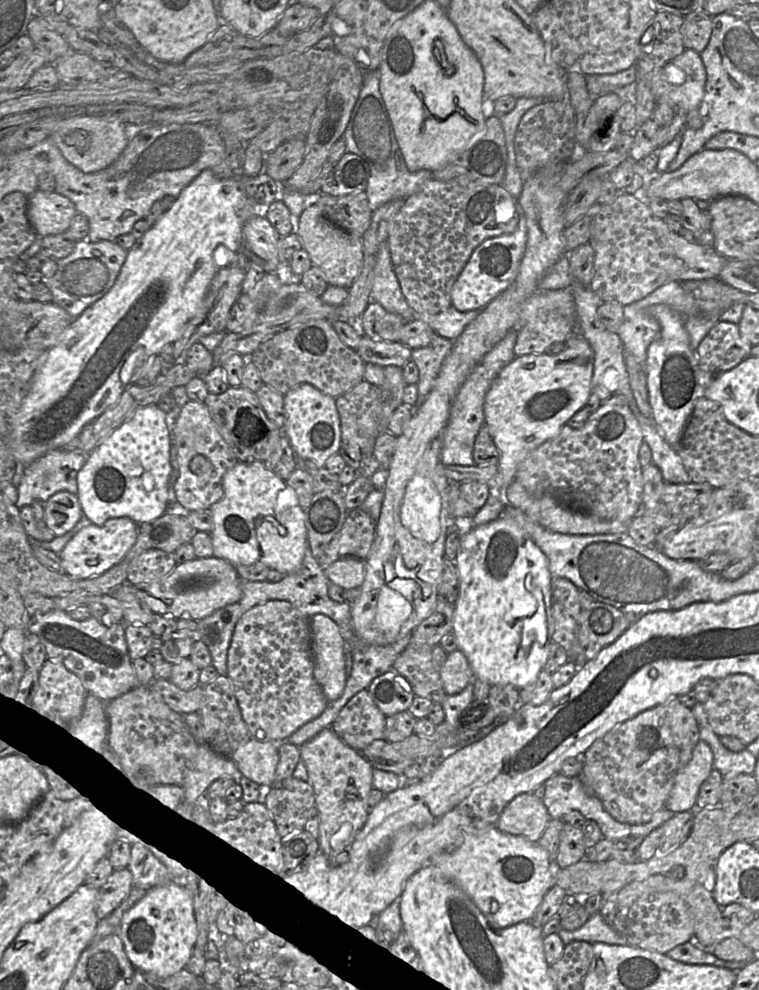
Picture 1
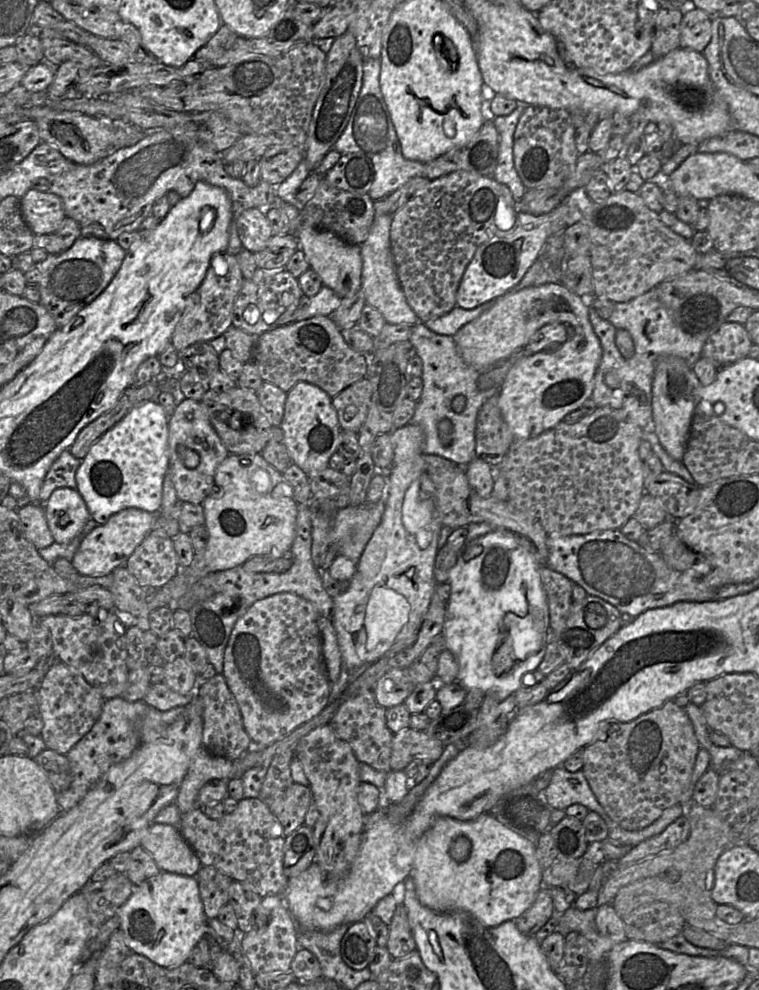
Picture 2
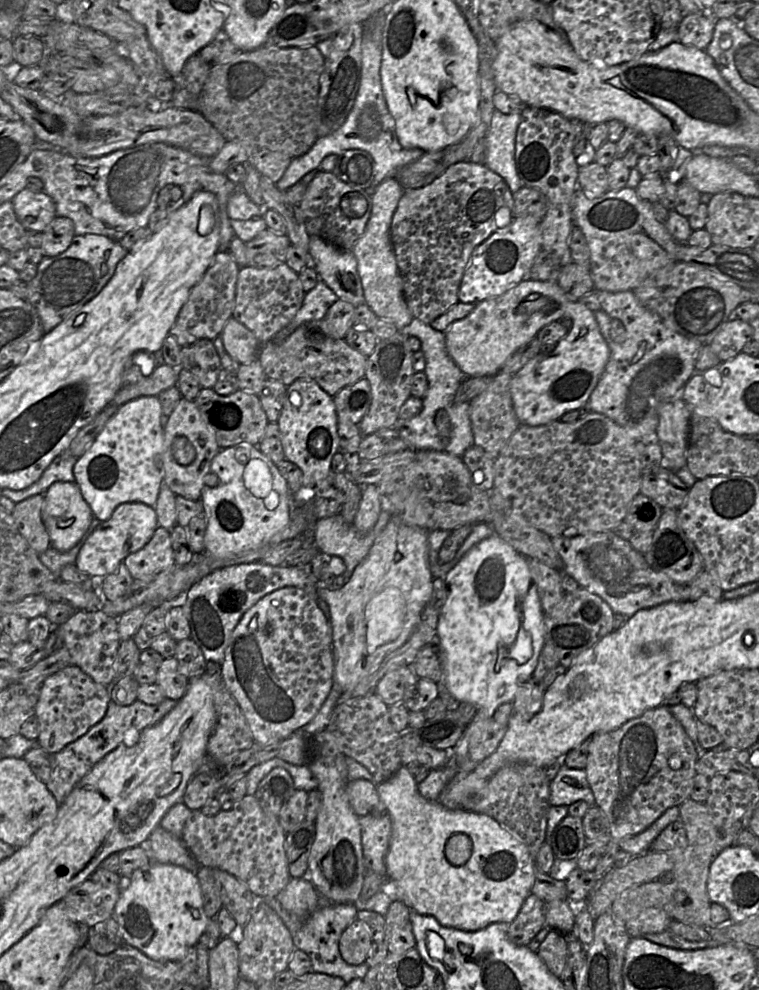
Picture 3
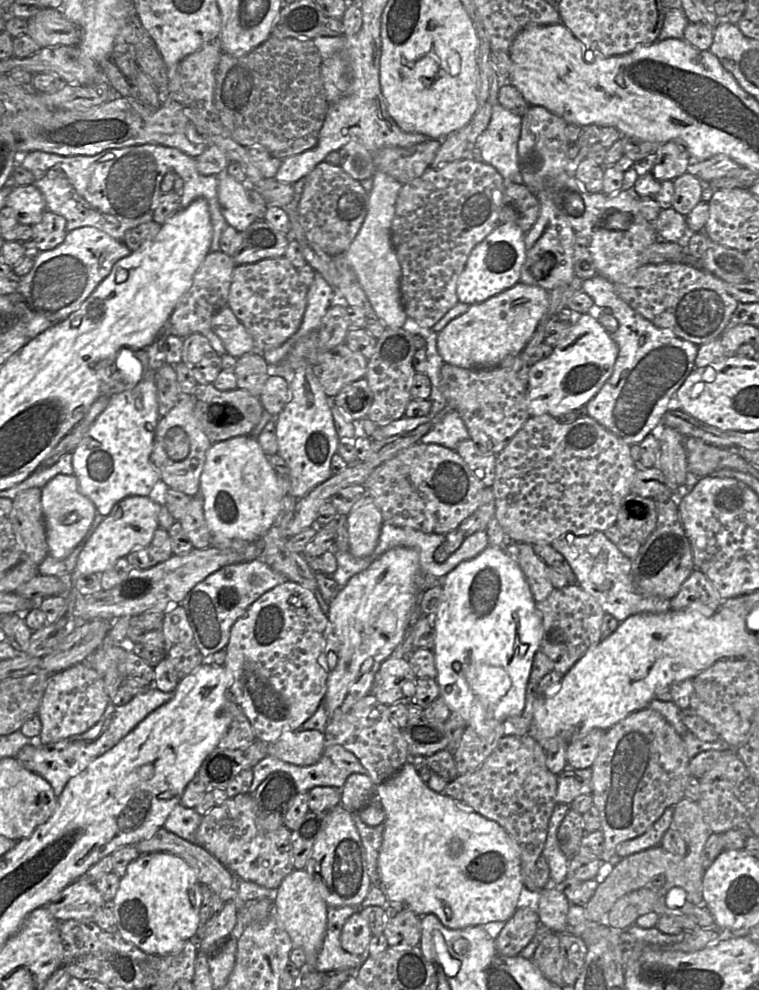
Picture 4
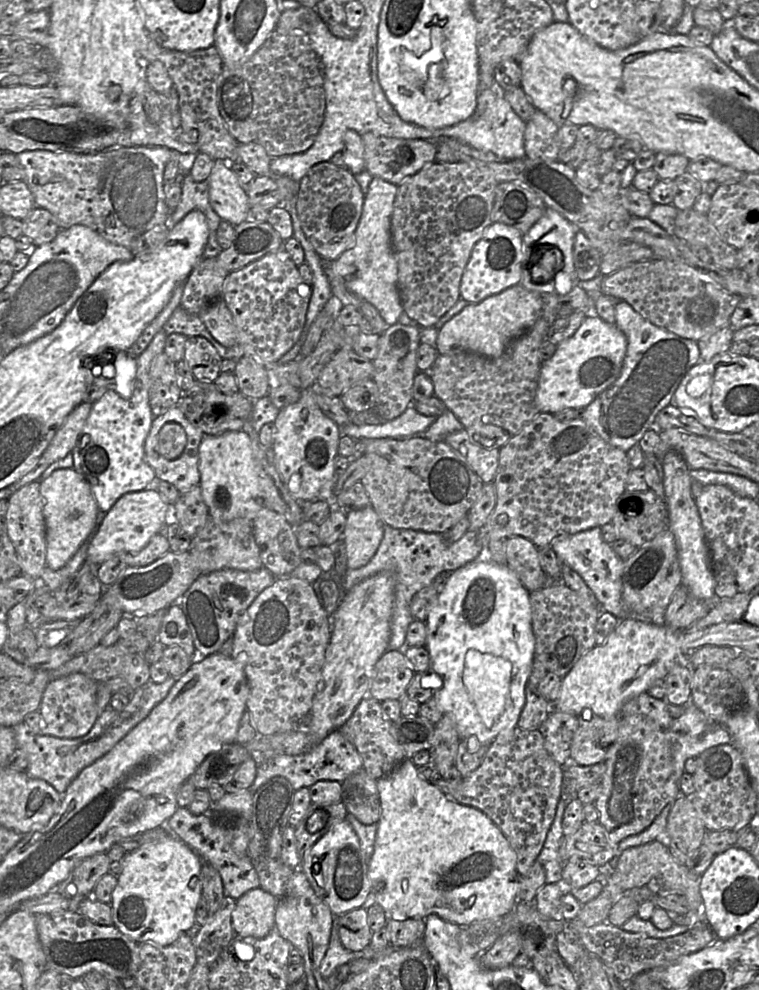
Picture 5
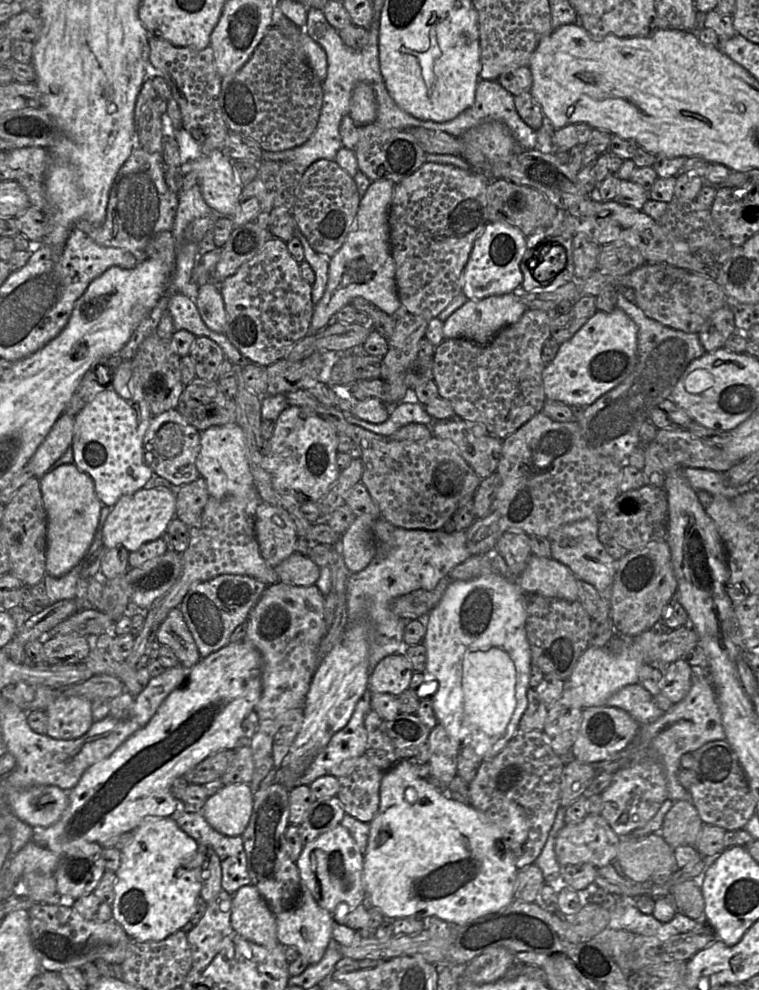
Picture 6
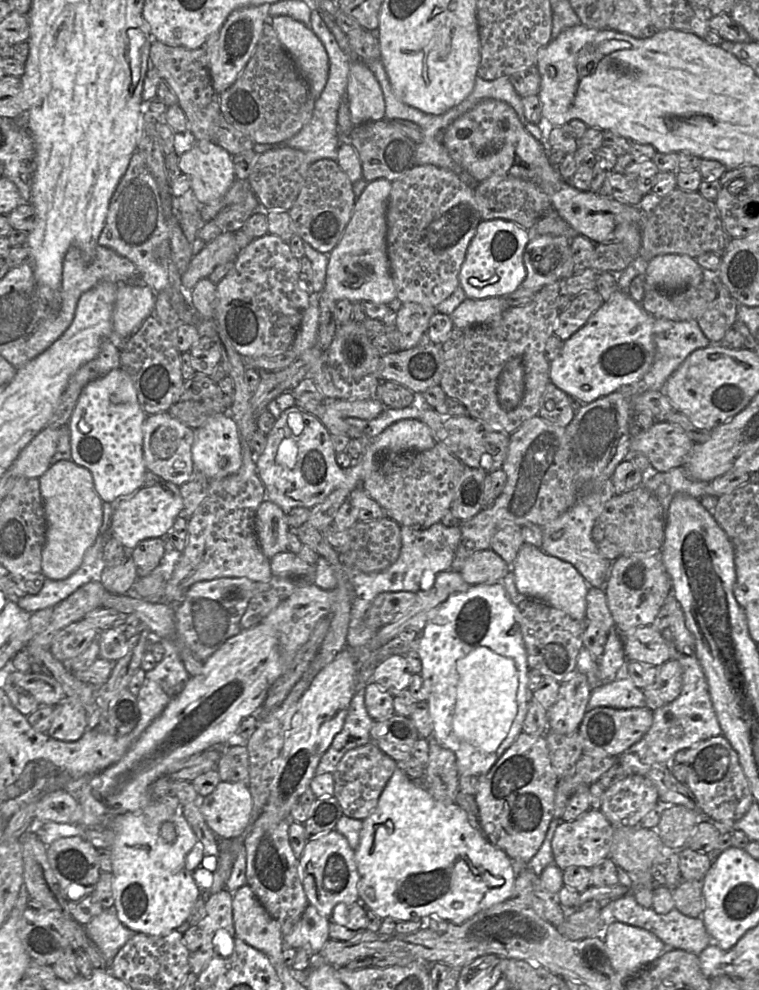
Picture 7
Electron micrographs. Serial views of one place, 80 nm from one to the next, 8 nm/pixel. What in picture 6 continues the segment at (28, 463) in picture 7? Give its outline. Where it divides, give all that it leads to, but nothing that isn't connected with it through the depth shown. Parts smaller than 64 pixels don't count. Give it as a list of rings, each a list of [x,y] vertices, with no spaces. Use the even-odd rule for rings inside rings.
[[[66,413],[58,418],[27,465],[34,477],[40,480],[66,450],[72,447],[74,422],[75,416]]]

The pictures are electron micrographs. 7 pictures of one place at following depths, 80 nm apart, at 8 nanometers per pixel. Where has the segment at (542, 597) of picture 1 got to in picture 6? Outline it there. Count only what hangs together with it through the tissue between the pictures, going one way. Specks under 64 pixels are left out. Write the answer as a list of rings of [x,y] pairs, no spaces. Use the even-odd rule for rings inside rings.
[[[499,574],[479,576],[468,581],[452,580],[434,609],[426,617],[426,634],[423,644],[427,651],[427,662],[425,673],[429,679],[436,680],[438,688],[432,698],[433,709],[438,723],[443,725],[448,736],[460,749],[471,748],[481,761],[486,761],[495,757],[512,739],[519,728],[519,722],[527,708],[527,690],[531,672],[531,649],[526,635],[526,611],[524,608],[524,592],[518,587],[515,581],[507,580]]]

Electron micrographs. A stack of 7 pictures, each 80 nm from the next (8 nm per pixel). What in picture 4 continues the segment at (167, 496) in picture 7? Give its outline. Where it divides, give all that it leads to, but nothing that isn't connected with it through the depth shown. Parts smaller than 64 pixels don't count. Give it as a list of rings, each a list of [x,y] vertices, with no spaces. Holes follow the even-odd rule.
[[[127,496],[120,500],[99,524],[91,538],[85,543],[76,563],[76,571],[83,574],[97,573],[111,569],[122,557],[145,548],[152,540],[159,526],[161,504],[149,496]]]

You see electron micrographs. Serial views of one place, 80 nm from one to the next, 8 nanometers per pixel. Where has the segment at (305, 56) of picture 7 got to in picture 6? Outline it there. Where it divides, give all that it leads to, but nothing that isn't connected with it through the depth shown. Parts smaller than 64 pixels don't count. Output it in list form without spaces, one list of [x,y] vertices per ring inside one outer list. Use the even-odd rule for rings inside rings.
[[[275,7],[272,27],[277,27],[284,35],[301,46],[309,66],[323,83],[327,76],[327,57],[323,48],[306,33],[305,29],[296,26]]]

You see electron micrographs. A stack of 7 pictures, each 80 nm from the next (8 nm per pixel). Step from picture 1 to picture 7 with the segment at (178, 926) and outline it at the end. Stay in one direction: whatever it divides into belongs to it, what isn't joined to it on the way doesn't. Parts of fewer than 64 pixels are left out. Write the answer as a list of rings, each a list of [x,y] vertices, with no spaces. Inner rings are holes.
[[[155,800],[139,811],[126,812],[112,817],[106,821],[106,825],[115,834],[110,849],[112,853],[113,907],[118,919],[135,933],[141,932],[154,936],[170,933],[187,919],[199,896],[199,887],[193,878],[194,872],[201,866],[198,839],[183,815],[182,807],[173,809]],[[166,821],[175,825],[177,833],[176,839],[170,843],[160,836],[160,827]]]

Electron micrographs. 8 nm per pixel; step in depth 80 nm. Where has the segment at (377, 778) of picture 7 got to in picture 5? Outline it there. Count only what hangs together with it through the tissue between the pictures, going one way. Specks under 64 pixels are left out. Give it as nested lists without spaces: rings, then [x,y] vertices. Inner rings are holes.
[[[362,768],[347,777],[341,785],[342,802],[347,812],[364,825],[377,824],[381,815],[377,780]]]

